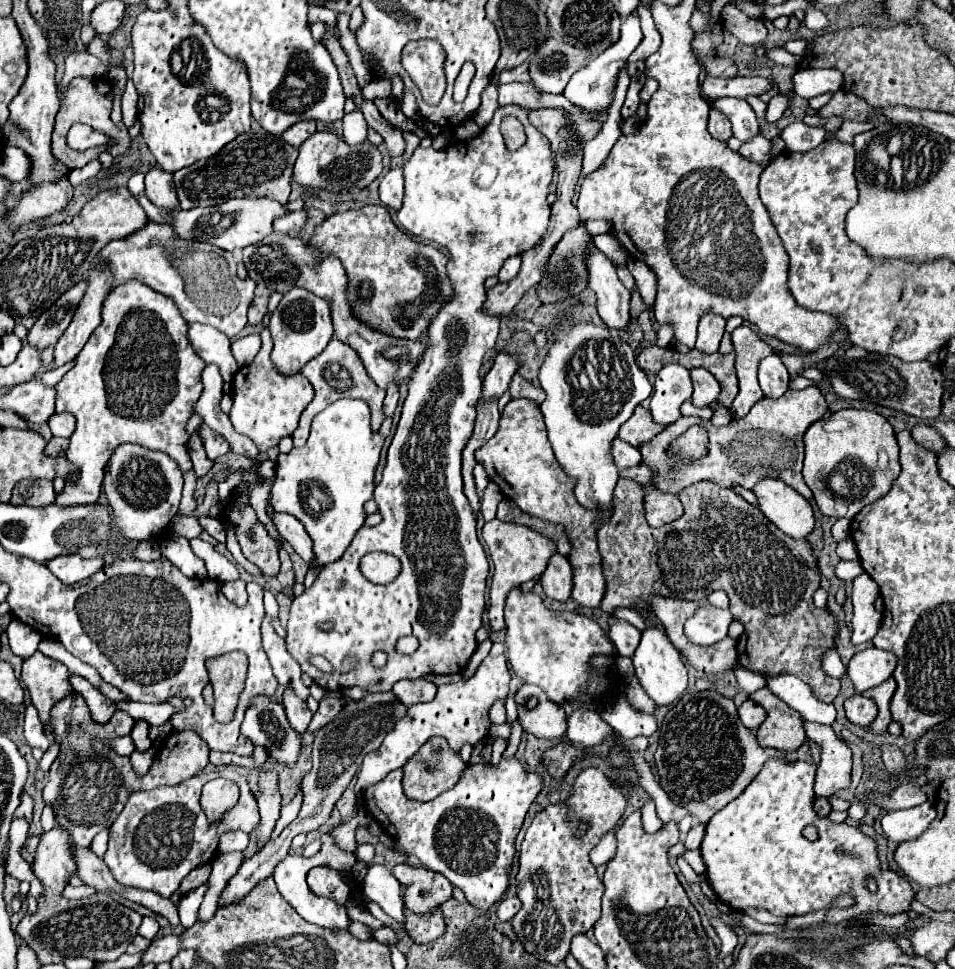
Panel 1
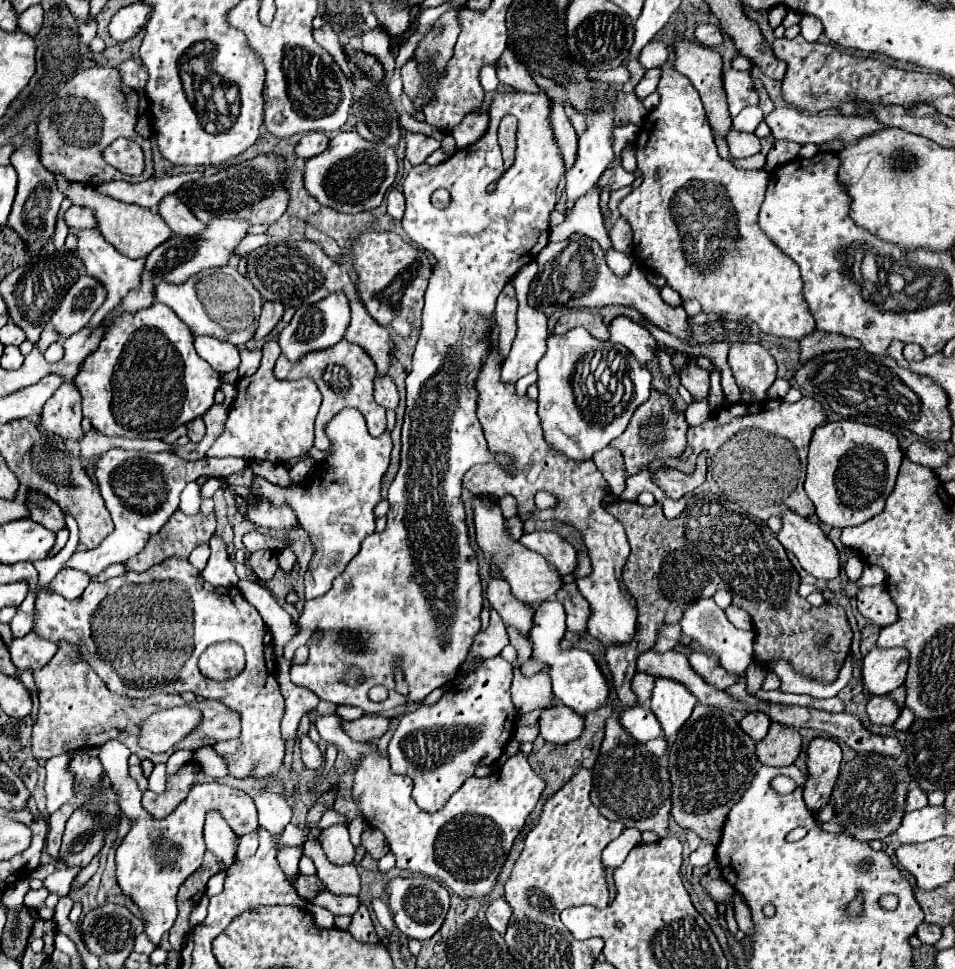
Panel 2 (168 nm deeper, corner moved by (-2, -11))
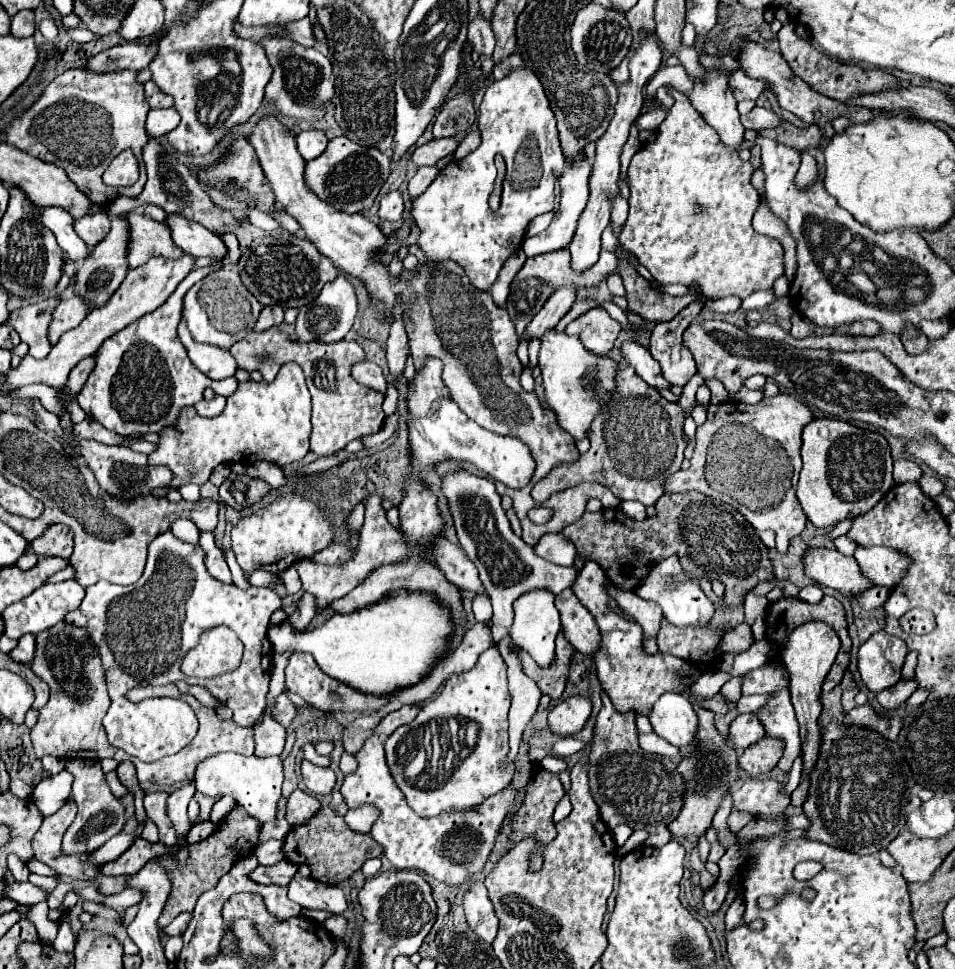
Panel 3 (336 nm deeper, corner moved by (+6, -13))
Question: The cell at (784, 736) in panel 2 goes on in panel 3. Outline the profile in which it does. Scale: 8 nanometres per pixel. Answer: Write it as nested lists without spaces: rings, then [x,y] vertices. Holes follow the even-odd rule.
[[[764,737],[752,747],[744,749],[742,757],[738,759],[738,765],[750,775],[760,777],[776,767],[776,763],[782,757],[782,743],[772,737]]]

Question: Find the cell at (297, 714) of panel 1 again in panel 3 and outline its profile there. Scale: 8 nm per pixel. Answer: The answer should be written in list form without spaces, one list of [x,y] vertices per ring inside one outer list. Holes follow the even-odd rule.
[[[310,761],[302,763],[302,775],[304,775],[304,783],[312,793],[318,795],[328,795],[332,793],[334,785],[336,785],[336,775],[332,769],[324,769],[324,767],[316,767]]]

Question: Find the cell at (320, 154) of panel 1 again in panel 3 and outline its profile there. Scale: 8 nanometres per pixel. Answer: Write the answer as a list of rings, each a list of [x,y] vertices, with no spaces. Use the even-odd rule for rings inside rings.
[[[334,137],[320,157],[306,163],[308,187],[322,201],[344,213],[360,213],[362,209],[370,209],[388,175],[390,159],[384,153],[352,143],[348,137]]]

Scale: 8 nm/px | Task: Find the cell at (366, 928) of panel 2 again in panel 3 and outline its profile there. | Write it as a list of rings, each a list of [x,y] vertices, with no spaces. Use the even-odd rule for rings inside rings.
[[[332,915],[332,917],[328,917],[326,921],[324,921],[324,927],[326,927],[326,931],[332,935],[332,937],[342,937],[344,935],[344,931],[346,931],[346,919],[344,917],[340,917],[340,915]]]

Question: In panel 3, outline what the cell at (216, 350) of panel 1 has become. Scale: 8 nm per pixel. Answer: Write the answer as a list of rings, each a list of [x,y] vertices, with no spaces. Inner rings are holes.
[[[184,319],[178,325],[178,339],[184,343],[188,349],[188,357],[192,363],[210,379],[226,379],[232,377],[238,369],[234,357],[230,355],[228,349],[216,347],[216,345],[196,345],[184,325]]]

